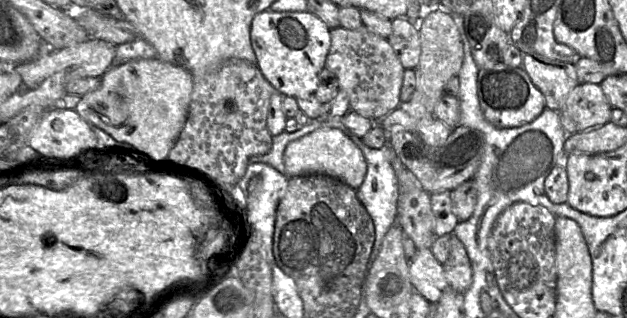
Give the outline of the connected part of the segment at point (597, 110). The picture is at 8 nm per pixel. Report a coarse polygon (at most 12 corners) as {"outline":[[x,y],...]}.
{"outline":[[579,83],[560,111],[568,135],[609,122],[600,84]]}

